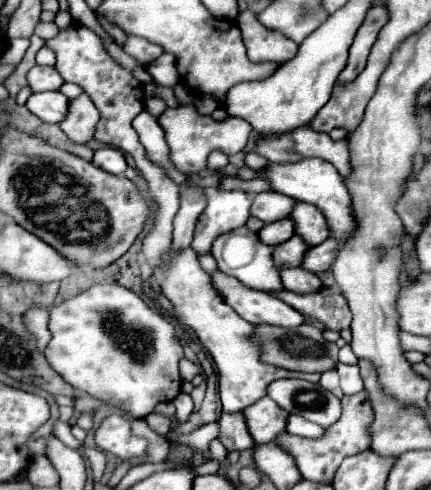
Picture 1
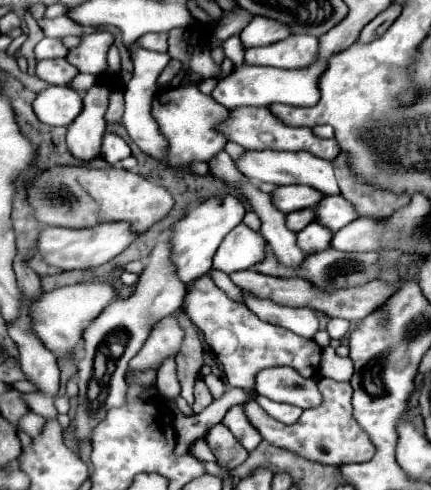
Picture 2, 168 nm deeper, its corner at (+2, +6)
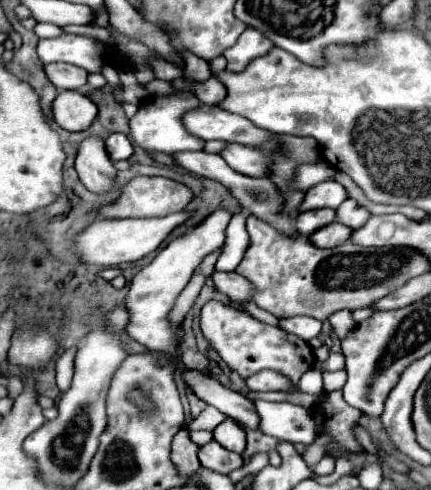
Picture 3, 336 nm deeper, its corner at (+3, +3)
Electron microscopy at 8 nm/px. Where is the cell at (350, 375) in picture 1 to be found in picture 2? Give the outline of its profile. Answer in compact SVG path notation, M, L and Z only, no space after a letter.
M325 347L321 355L319 373L333 381L349 381L353 375L353 363L349 357L337 357L333 347Z

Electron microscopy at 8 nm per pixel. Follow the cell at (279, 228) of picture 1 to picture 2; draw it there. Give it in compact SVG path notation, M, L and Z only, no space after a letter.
M301 209L301 211L295 211L295 213L287 215L287 227L295 229L295 231L301 231L303 227L307 227L315 219L317 219L315 209Z

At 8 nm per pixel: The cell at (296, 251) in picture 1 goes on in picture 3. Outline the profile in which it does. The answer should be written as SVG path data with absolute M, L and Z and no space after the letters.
M332 222L328 224L326 228L320 228L316 230L312 236L310 236L310 242L316 246L316 248L334 248L338 244L344 244L348 238L350 238L350 228L338 224L338 222Z

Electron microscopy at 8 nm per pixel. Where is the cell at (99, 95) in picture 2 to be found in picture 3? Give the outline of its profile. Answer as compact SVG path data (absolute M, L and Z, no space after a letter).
M88 136L78 146L74 168L82 184L92 192L106 192L112 188L116 178L116 168L110 162L104 140L100 136Z

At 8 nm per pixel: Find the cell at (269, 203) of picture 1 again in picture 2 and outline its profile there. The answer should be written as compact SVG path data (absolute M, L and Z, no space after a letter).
M287 185L287 187L279 187L273 193L273 203L283 213L291 213L291 211L307 209L307 207L317 207L317 203L323 197L325 197L323 193L319 193L317 189L309 185Z

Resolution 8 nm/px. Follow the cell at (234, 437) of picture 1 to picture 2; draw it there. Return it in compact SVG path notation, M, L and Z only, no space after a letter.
M215 425L207 437L205 437L207 445L211 445L211 451L215 453L217 465L225 467L225 469L235 469L237 465L241 465L247 459L247 451L239 445L239 441L235 441L235 437L229 433L229 429L225 425Z

